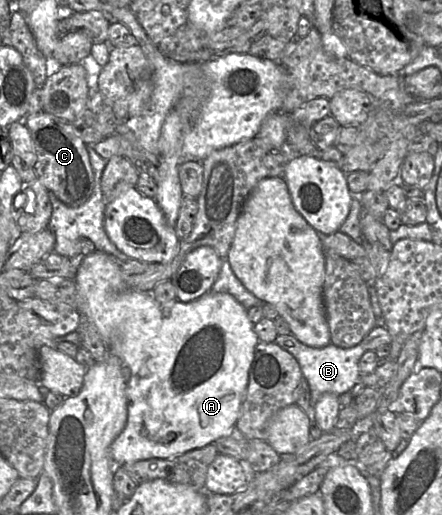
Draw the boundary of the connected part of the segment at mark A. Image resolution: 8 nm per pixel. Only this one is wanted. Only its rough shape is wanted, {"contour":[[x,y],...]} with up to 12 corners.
{"contour":[[95,250],[77,309],[129,369],[116,466],[236,426],[260,342],[228,293],[159,303]]}

